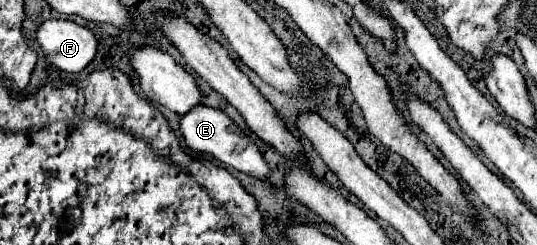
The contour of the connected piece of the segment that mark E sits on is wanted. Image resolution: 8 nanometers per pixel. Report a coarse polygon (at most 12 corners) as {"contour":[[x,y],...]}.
{"contour":[[220,109],[180,117],[186,147],[268,177],[256,143]]}

